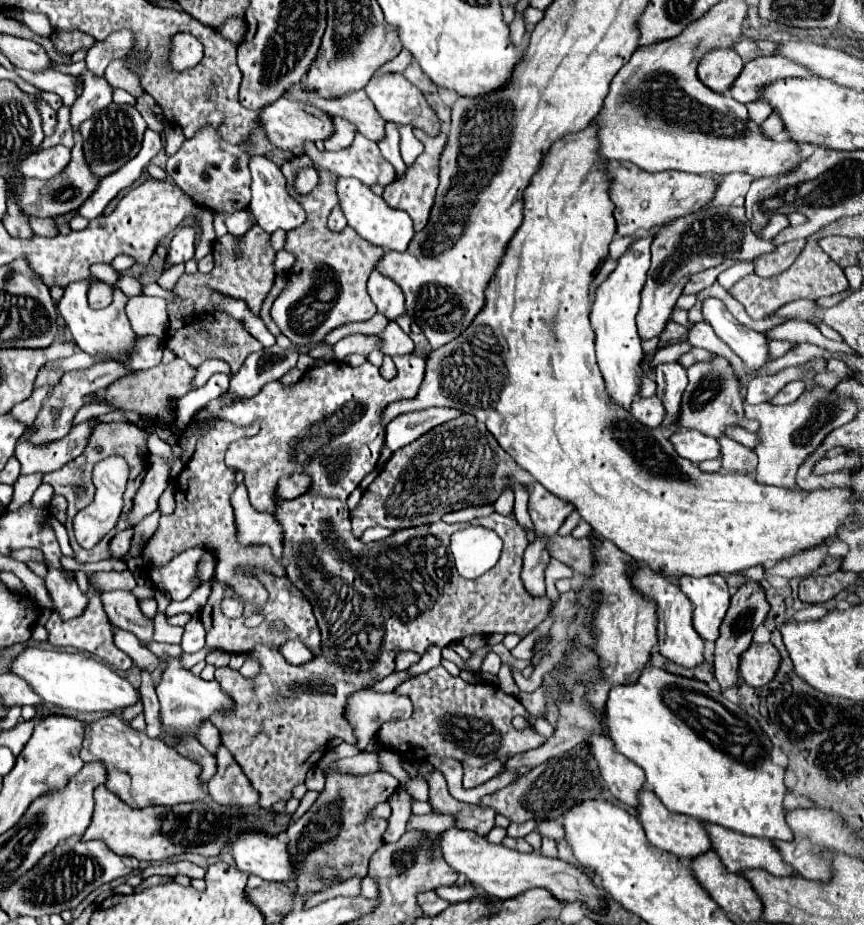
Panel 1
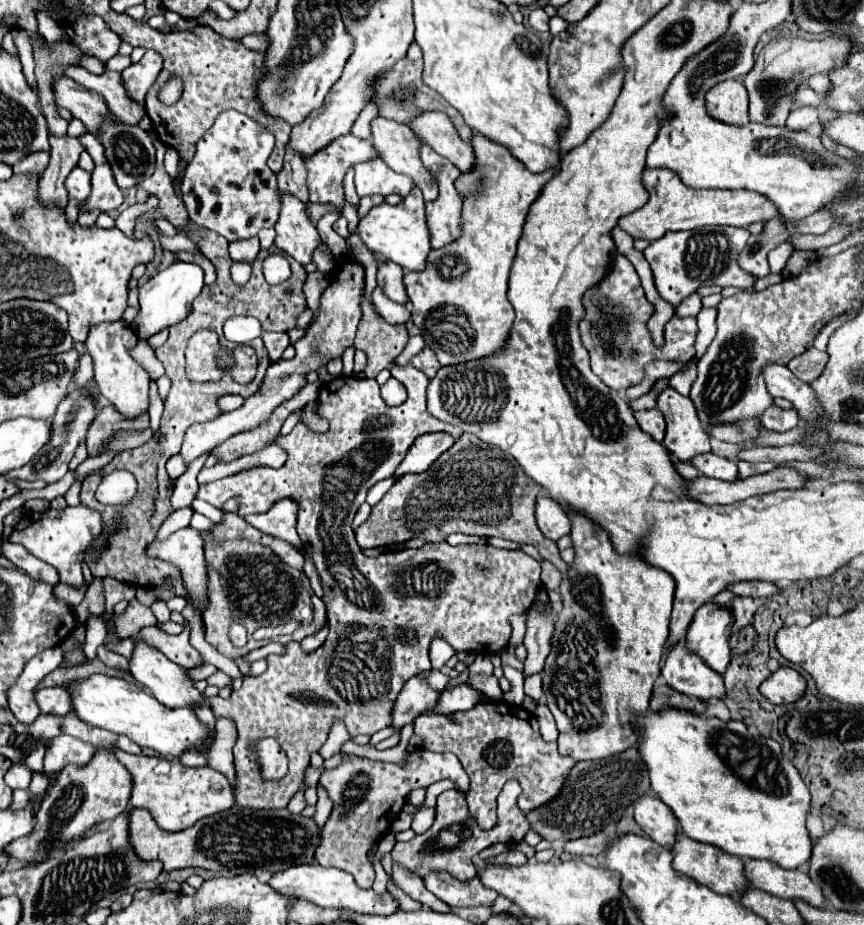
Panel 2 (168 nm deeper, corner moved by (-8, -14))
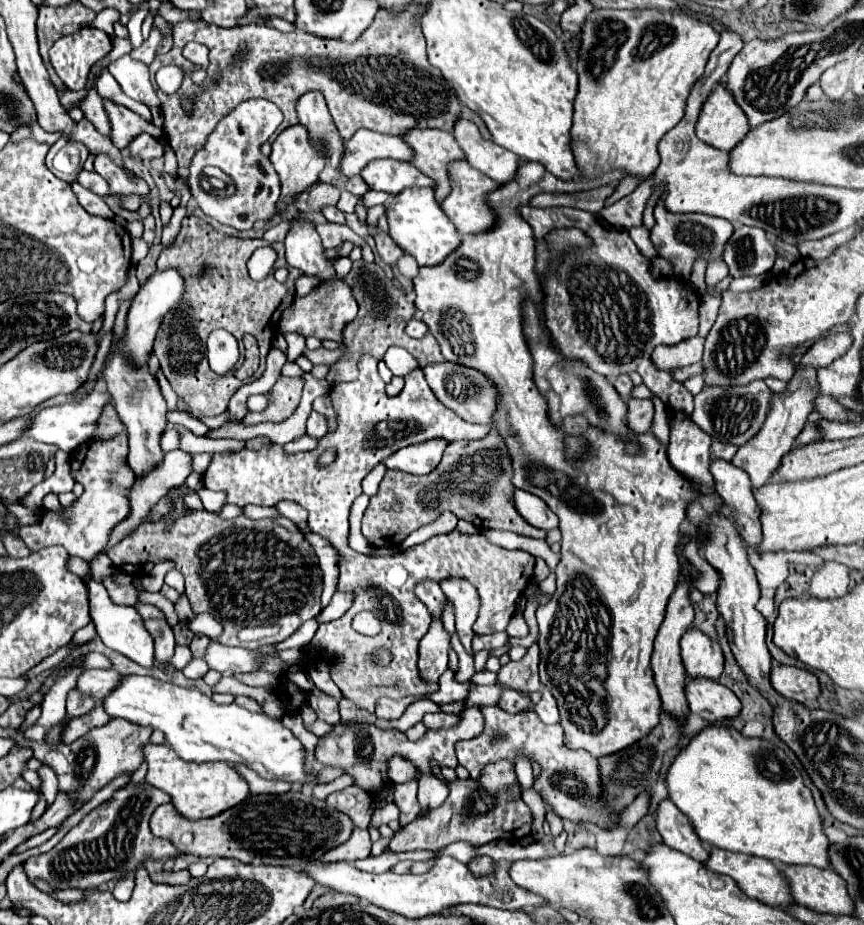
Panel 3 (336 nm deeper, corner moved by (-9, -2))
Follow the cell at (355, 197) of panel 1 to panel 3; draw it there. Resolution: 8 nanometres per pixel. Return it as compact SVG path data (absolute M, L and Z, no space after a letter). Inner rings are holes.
M407 188L385 206L391 238L405 252L409 252L419 262L419 266L441 264L461 244L461 236L453 226L453 222L449 222L447 214L443 214L441 204L435 200L433 188Z

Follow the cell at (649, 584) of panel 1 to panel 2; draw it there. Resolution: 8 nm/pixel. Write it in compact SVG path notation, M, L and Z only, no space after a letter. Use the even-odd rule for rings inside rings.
M680 640L668 648L662 678L674 690L698 696L700 700L710 700L714 696L724 698L722 674L716 674L710 666L704 666L704 660L696 652L688 650L686 640Z

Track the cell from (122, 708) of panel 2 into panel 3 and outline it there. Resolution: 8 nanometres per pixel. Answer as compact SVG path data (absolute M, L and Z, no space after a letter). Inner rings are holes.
M125 676L121 686L103 700L105 712L139 726L165 732L167 744L187 762L245 764L265 780L283 780L299 786L317 786L317 772L305 768L305 748L279 720L249 712L237 704L215 704L195 688L175 686L151 676Z

